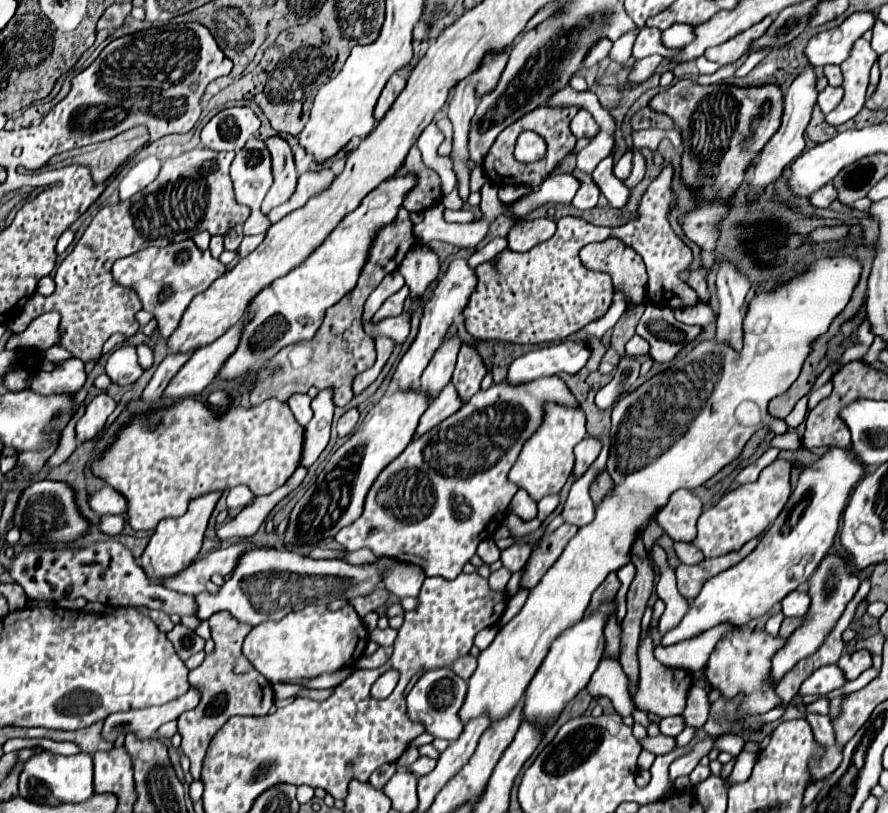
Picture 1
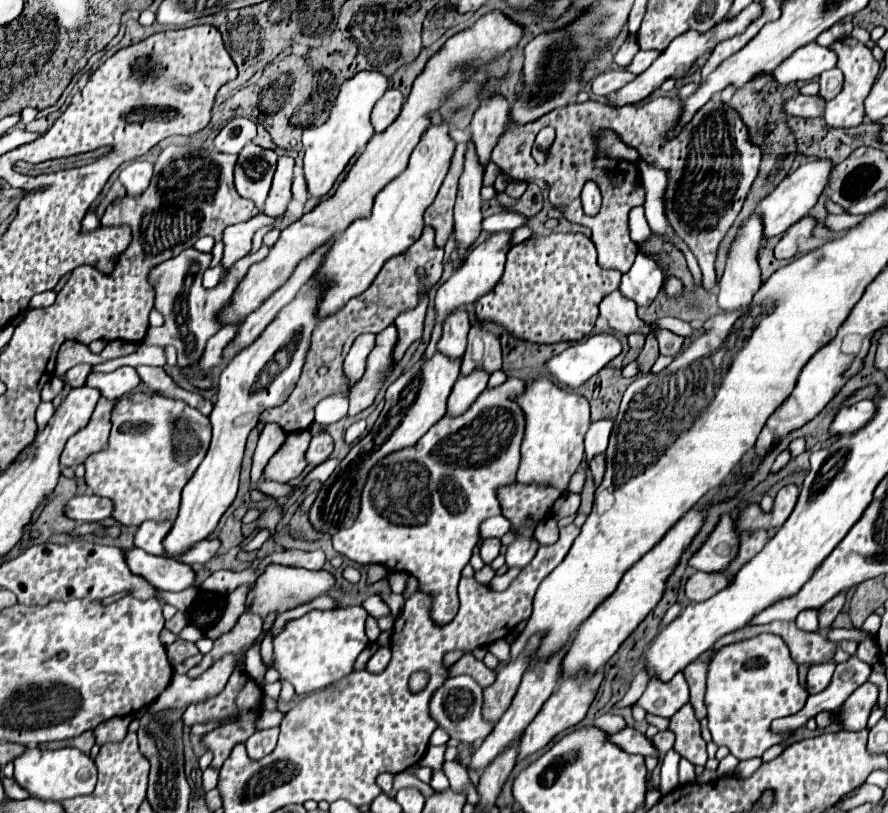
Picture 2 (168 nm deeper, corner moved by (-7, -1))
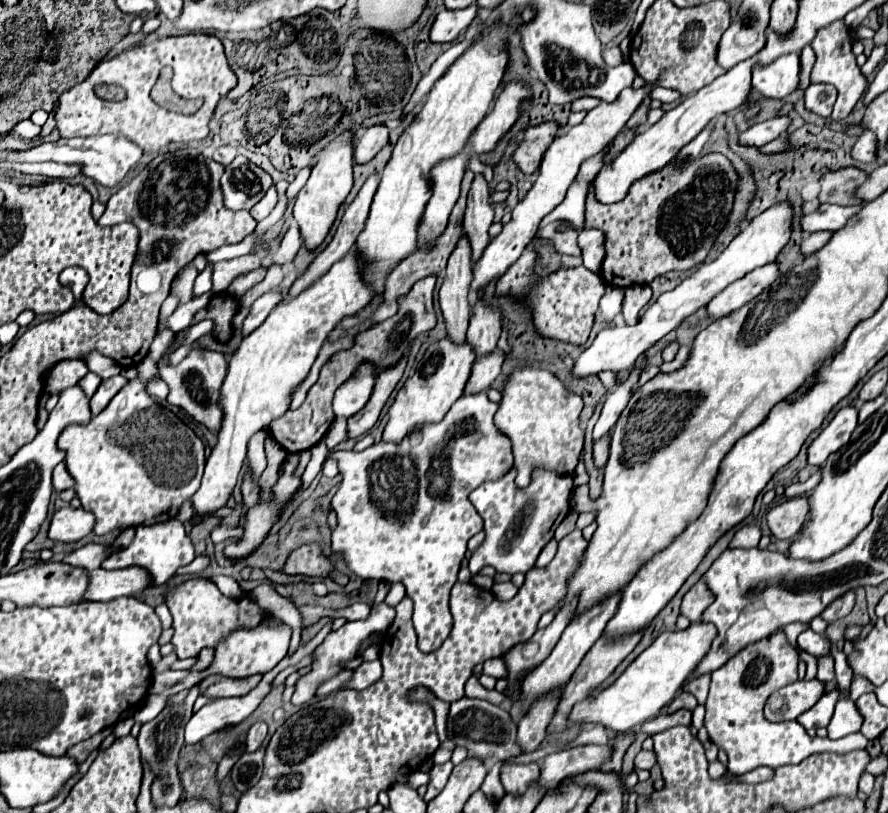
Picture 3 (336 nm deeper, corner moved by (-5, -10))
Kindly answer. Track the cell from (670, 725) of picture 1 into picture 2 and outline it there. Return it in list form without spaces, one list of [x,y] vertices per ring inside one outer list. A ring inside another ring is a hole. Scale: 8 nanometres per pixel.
[[[660,731],[660,733],[656,733],[654,737],[652,737],[652,743],[656,745],[656,749],[660,751],[660,753],[666,753],[666,751],[670,751],[672,749],[672,743],[674,743],[674,735],[672,735],[672,731]]]

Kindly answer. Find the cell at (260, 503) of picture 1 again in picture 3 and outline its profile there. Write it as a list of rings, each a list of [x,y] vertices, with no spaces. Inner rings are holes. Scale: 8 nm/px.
[[[168,520],[166,524],[152,524],[152,526],[138,526],[136,536],[130,542],[128,548],[112,552],[104,562],[102,568],[106,570],[118,570],[118,568],[130,568],[140,566],[150,572],[152,586],[160,586],[168,582],[174,572],[182,566],[188,566],[192,562],[192,542],[184,530],[184,524],[178,520]]]

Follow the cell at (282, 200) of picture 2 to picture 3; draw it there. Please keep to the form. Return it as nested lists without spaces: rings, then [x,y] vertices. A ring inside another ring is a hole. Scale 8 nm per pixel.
[[[272,186],[272,188],[264,194],[264,198],[250,210],[250,214],[254,216],[256,222],[260,222],[260,220],[264,220],[264,218],[274,210],[276,202],[278,202],[278,194],[276,194],[276,188]]]

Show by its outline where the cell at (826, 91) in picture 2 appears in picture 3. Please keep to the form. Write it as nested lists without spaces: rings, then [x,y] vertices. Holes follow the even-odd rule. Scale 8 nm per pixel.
[[[810,84],[804,92],[806,110],[822,118],[828,118],[832,114],[834,100],[836,100],[836,92],[834,92],[834,86],[830,84]]]

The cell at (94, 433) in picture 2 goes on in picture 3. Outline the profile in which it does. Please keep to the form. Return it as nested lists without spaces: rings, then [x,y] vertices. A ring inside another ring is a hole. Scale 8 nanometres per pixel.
[[[64,462],[58,464],[58,466],[54,468],[54,472],[52,472],[52,488],[54,488],[54,492],[62,492],[62,490],[68,490],[68,488],[72,488],[72,486],[74,486],[74,480],[72,480],[70,474],[66,472]]]

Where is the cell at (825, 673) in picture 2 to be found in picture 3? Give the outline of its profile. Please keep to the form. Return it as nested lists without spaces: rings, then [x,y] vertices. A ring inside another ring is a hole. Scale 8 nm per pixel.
[[[798,680],[794,684],[788,684],[786,688],[780,688],[778,692],[770,694],[764,716],[770,722],[782,722],[782,720],[796,720],[802,712],[812,708],[824,692],[824,684],[818,680]]]

